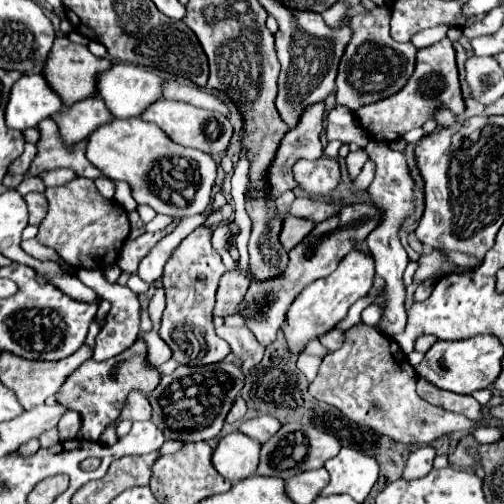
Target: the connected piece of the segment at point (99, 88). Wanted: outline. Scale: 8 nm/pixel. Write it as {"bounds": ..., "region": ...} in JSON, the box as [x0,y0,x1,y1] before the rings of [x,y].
{"bounds":[96,63,164,119],"region":[[[114,63],[110,69],[96,75],[96,93],[104,99],[106,107],[116,119],[138,117],[150,103],[161,96],[164,76],[158,70],[150,69],[134,63]]]}

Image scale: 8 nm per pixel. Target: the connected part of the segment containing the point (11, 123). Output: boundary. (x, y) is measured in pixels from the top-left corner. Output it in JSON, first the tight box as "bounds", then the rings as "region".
{"bounds":[6,75,60,131],"region":[[[24,75],[10,89],[10,99],[6,105],[6,125],[18,131],[36,127],[36,123],[48,119],[60,109],[60,97],[48,87],[42,75]]]}

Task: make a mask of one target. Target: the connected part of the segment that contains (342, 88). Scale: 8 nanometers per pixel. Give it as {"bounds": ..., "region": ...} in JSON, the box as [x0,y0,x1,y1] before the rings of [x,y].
{"bounds":[336,7,416,111],"region":[[[376,7],[352,17],[354,37],[348,43],[344,57],[340,61],[340,71],[336,77],[336,105],[346,105],[356,111],[356,107],[386,99],[394,91],[400,91],[414,71],[416,47],[412,43],[398,43],[390,37],[390,9]]]}

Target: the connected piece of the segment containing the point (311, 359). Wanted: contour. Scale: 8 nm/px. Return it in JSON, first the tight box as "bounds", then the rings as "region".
{"bounds":[298,353,322,381],"region":[[[304,353],[304,355],[298,357],[298,369],[304,373],[304,377],[308,381],[312,381],[316,377],[320,363],[322,363],[320,357],[314,357],[314,355],[308,355],[308,353]]]}

